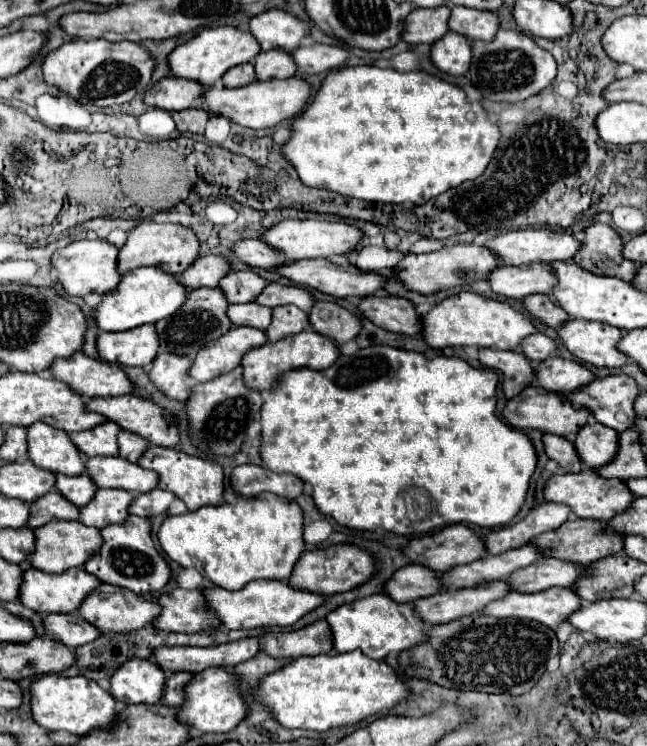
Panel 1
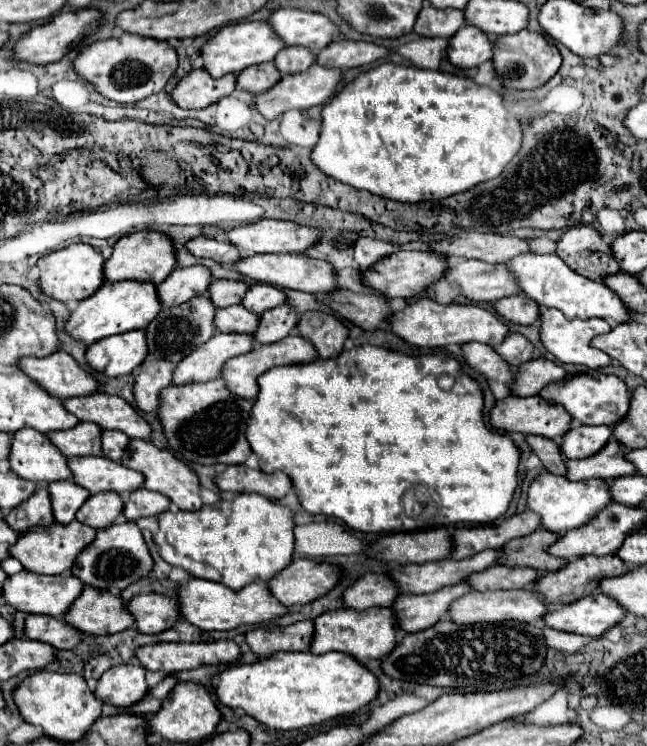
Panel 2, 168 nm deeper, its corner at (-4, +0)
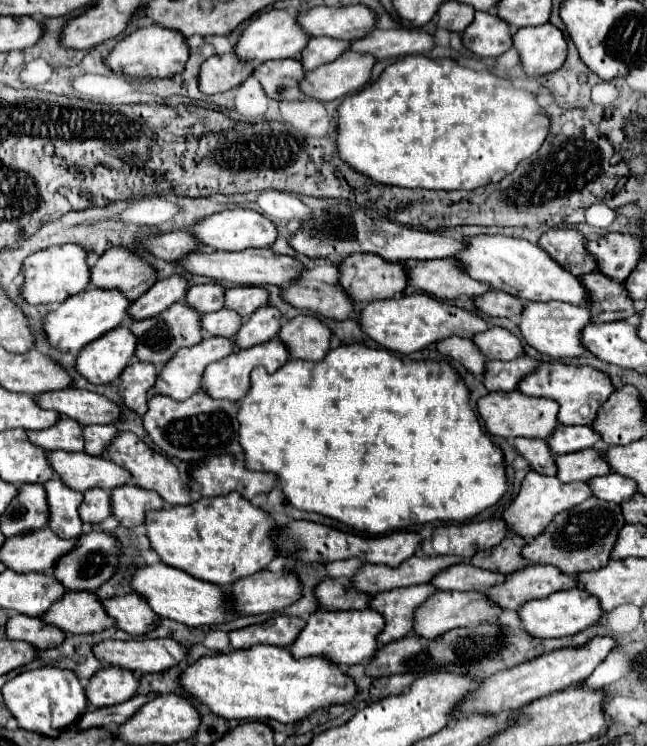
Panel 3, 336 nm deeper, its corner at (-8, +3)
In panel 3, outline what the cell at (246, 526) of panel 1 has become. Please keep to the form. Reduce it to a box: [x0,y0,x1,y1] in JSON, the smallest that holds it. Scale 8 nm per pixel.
[145,491,277,587]

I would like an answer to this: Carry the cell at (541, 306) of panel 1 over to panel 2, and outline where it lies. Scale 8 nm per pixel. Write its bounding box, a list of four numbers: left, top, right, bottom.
[493,294,539,324]

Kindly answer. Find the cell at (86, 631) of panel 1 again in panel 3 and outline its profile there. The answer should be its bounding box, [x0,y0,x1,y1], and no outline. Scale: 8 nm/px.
[7,615,65,649]

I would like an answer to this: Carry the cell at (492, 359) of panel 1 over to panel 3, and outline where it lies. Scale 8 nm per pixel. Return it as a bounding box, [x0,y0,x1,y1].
[437,337,487,377]

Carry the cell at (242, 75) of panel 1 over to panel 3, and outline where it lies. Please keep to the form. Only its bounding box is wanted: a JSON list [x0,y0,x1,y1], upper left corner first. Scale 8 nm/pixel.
[253,59,305,101]

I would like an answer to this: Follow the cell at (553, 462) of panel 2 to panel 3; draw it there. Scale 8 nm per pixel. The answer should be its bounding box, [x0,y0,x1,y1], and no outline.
[515,439,557,475]

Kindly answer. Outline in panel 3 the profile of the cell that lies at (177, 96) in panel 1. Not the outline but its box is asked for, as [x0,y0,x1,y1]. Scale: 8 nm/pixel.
[199,53,255,95]

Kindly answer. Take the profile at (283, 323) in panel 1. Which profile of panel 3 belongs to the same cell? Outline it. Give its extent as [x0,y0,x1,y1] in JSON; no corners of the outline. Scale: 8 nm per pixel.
[235,305,283,349]

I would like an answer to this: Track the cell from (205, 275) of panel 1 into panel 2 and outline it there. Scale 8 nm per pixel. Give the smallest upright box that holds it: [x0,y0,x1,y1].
[157,266,211,308]

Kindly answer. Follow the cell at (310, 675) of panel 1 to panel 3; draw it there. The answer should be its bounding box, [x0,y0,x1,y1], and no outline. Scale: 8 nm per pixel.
[181,645,357,723]

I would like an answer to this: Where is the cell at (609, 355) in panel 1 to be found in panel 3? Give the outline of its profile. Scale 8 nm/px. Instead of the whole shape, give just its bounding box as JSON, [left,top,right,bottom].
[519,301,591,359]

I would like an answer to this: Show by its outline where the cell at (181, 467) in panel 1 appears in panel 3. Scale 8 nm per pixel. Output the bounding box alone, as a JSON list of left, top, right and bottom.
[109,431,193,505]

